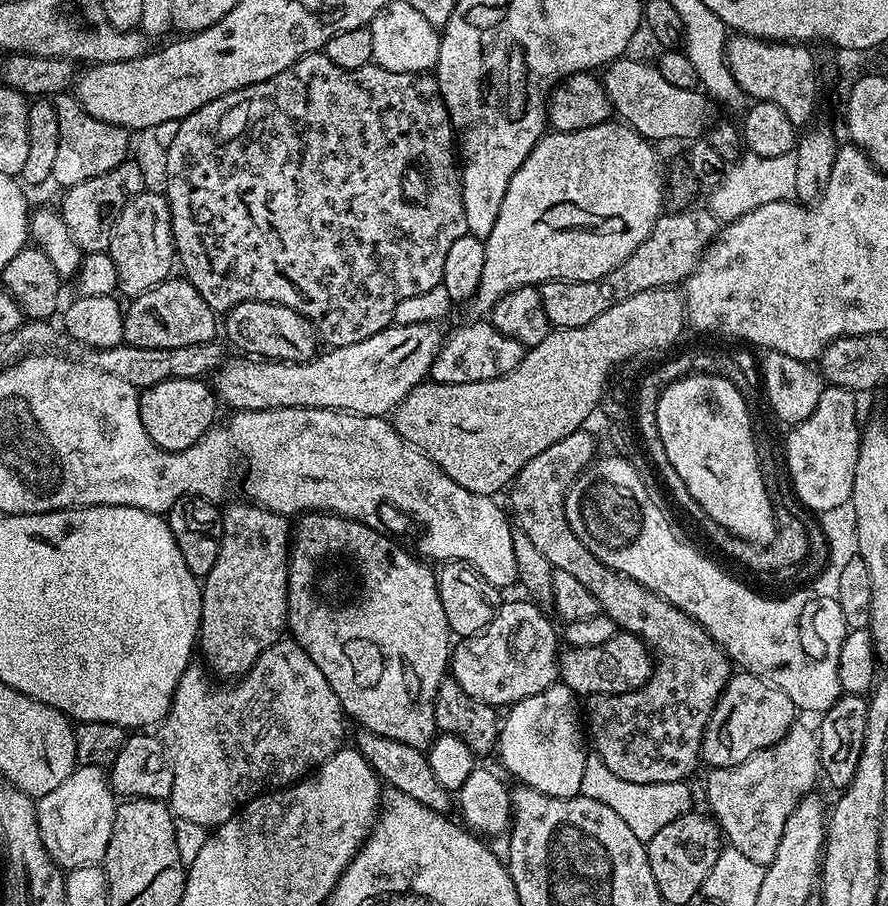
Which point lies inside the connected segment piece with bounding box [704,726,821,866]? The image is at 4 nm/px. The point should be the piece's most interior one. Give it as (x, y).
(750, 802)

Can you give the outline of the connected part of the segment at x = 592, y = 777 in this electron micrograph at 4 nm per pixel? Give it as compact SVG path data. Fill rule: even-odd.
M589 755L586 762L586 770L582 774L583 795L594 798L594 802L602 802L602 806L610 806L626 826L630 826L630 831L638 839L647 842L662 830L662 826L667 826L669 822L674 822L674 818L683 816L689 811L688 792L684 789L683 783L679 784L639 784L638 782L626 782L626 778L618 778L606 762L602 762L600 757Z

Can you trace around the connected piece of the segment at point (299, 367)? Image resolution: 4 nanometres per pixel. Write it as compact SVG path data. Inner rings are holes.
M396 324L378 334L370 334L370 338L362 338L362 342L341 348L329 347L324 350L328 352L321 351L301 364L259 358L228 358L214 373L214 391L223 403L225 400L229 404L229 409L237 412L261 412L271 408L336 408L340 412L353 412L359 416L387 417L399 408L414 386L429 379L432 363L442 343L442 332L438 329L436 324Z

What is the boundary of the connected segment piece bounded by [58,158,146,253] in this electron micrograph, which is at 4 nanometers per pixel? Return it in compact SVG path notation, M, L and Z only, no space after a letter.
M124 160L114 166L114 170L106 170L106 174L98 174L98 178L86 178L86 182L78 182L63 193L64 201L58 204L58 211L66 222L66 230L70 230L74 242L78 242L81 253L107 252L112 227L120 217L120 211L139 192L145 191L144 172L134 160Z

